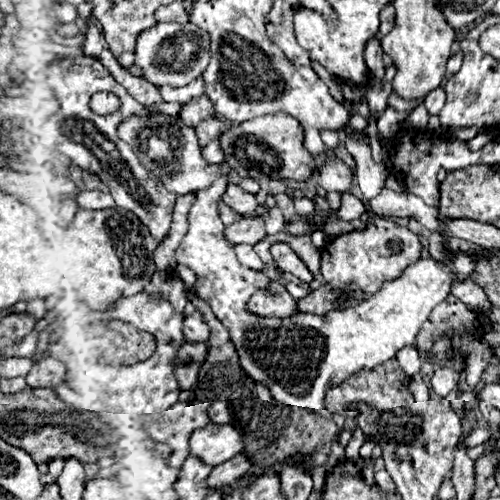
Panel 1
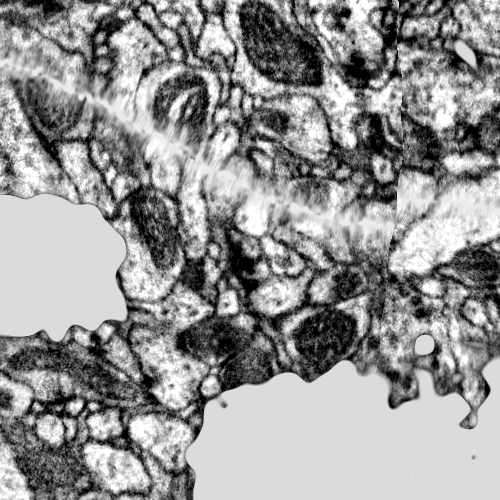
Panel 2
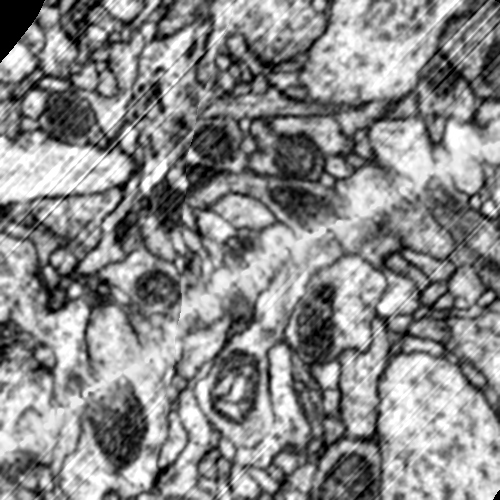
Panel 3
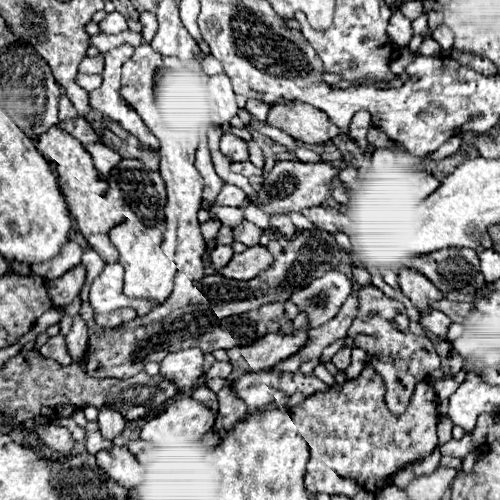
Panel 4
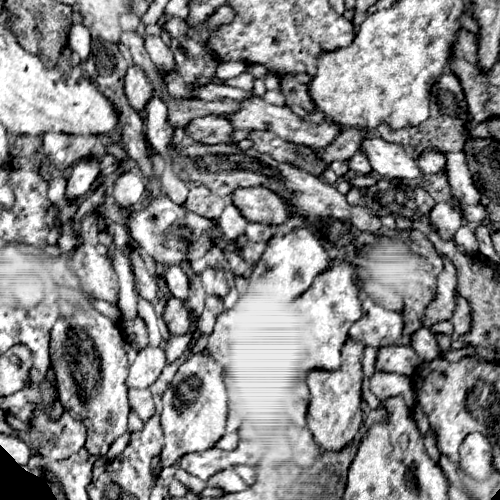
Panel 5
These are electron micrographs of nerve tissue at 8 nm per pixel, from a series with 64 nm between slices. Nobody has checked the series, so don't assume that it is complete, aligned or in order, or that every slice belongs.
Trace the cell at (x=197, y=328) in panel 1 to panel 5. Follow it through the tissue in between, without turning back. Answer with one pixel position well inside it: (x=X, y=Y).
(x=255, y=231)

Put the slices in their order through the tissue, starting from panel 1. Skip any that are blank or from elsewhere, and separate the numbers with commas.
1, 2, 3, 4, 5

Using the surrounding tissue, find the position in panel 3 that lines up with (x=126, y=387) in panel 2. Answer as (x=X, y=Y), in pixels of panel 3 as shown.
(x=432, y=196)

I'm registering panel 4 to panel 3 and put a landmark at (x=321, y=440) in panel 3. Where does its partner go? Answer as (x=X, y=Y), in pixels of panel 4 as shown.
(x=71, y=103)

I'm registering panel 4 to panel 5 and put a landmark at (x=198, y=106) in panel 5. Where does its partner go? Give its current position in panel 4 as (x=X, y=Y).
(x=354, y=307)

